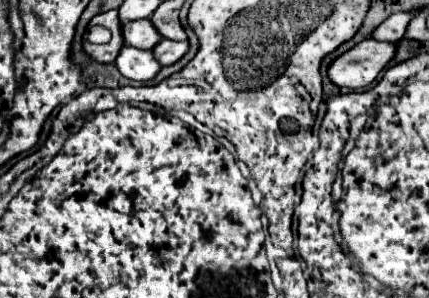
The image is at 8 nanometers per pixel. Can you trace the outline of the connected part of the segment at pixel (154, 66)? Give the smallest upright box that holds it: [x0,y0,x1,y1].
[114,46,160,82]

